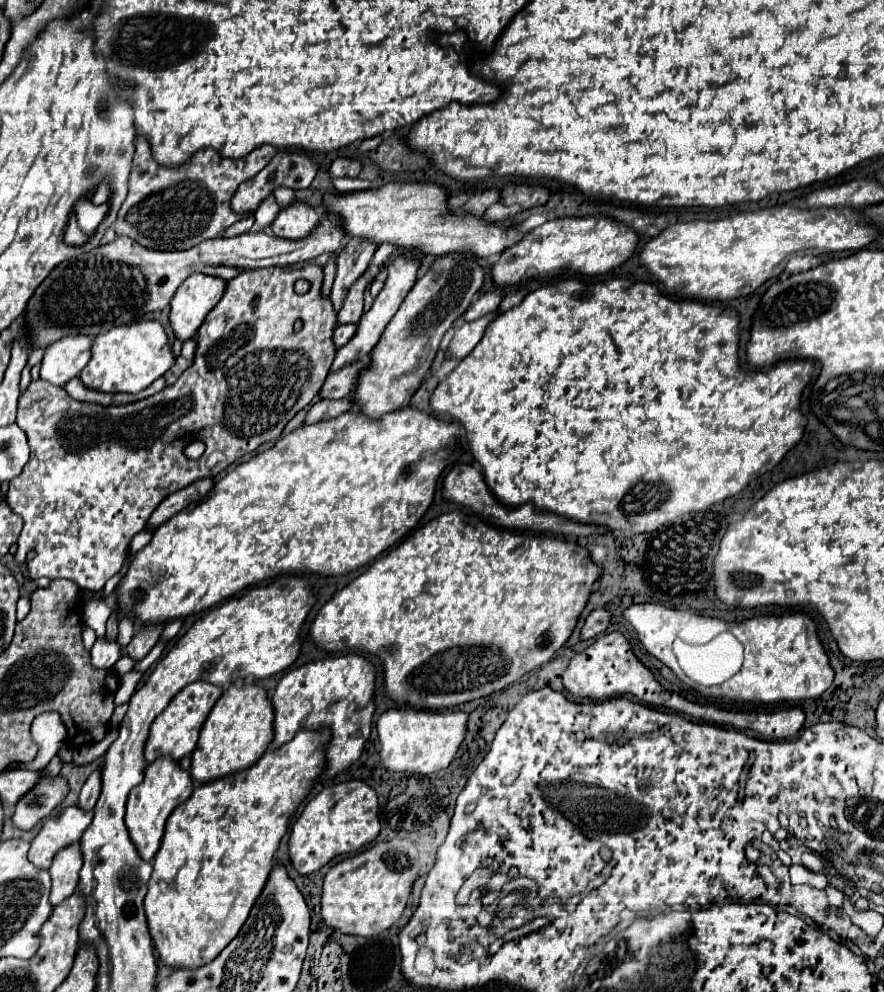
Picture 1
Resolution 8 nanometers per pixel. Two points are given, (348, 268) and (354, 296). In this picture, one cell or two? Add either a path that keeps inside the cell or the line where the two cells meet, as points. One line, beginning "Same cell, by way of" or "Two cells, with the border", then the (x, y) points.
Two cells, with the border (338, 311), (341, 309), (342, 301), (347, 295), (347, 290), (370, 266)

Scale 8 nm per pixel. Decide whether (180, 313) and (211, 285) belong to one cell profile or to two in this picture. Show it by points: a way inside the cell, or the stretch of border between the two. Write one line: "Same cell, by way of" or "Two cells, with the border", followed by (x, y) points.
Same cell, by way of (186, 310)

